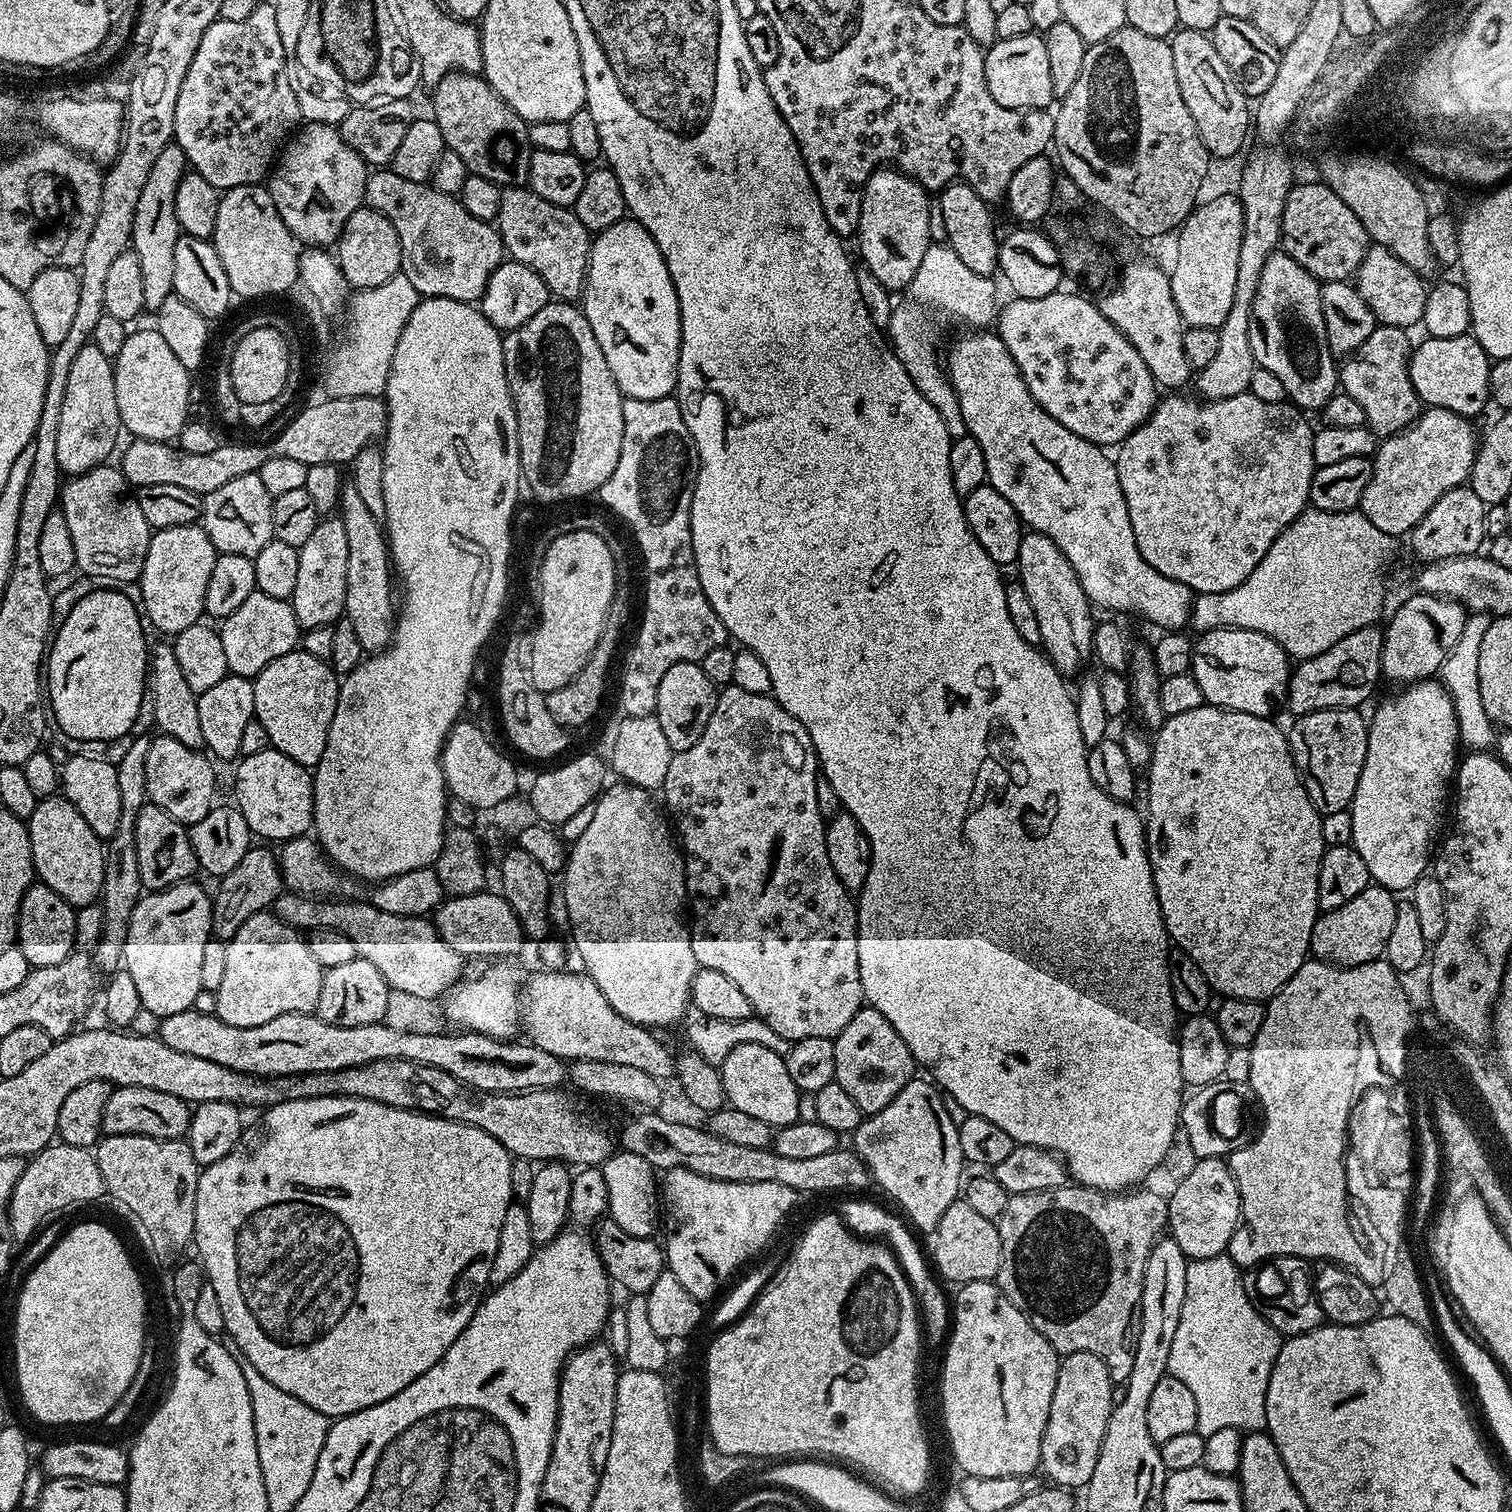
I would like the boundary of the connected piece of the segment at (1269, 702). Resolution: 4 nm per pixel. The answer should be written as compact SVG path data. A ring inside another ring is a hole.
M1212 628L1199 639L1192 649L1190 674L1198 682L1207 703L1215 708L1267 717L1273 715L1279 704L1281 707L1285 703L1293 665L1274 638L1245 628Z

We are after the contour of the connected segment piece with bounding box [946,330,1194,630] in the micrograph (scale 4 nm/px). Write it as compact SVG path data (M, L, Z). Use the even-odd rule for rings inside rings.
M972 330L967 334L969 336L964 336L961 340L953 342L948 356L946 352L946 375L954 394L958 394L958 406L962 406L962 418L967 435L972 436L978 442L978 446L982 446L982 454L986 454L987 483L991 484L994 490L998 490L998 494L1002 494L1002 498L1006 498L1006 502L1010 502L1010 506L1014 506L1014 510L1020 516L1021 525L1027 526L1038 534L1046 534L1046 538L1050 538L1050 542L1054 542L1054 546L1058 546L1058 550L1062 550L1062 554L1066 554L1066 562L1070 562L1070 566L1074 566L1074 574L1078 574L1078 582L1082 586L1089 604L1097 609L1109 608L1112 612L1134 612L1142 619L1157 624L1160 630L1187 629L1192 618L1193 590L1190 586L1186 586L1174 578L1166 578L1166 574L1158 574L1158 570L1154 570L1154 566L1150 566L1141 558L1138 542L1134 538L1134 526L1130 526L1130 510L1126 510L1126 498L1122 494L1122 486L1118 482L1115 459L1111 455L1108 457L1104 453L1107 451L1101 445L1090 442L1086 438L1078 438L1078 434L1066 430L1066 426L1062 426L1062 422L1054 422L1054 418L1050 418L1050 414L1046 414L1046 410L1042 410L1042 406L1038 406L1038 402L1034 402L1030 390L1026 390L1026 382L1022 378L1014 358L1010 358L1010 350L1006 350L1006 346L1000 341L995 331Z

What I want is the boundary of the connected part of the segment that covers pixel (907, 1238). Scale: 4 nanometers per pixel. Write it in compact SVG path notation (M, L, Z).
M848 1200L844 1204L844 1212L842 1211L842 1219L850 1232L865 1238L879 1238L891 1248L916 1296L917 1307L921 1312L922 1328L927 1341L929 1338L932 1342L943 1343L950 1328L949 1297L948 1300L944 1297L941 1286L936 1282L937 1277L933 1274L925 1251L923 1254L916 1245L916 1240L912 1237L913 1229L899 1215L897 1216L892 1212L887 1212L882 1205L871 1204L868 1200Z

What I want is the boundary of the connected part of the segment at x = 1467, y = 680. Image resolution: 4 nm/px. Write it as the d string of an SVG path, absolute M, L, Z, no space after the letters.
M1474 612L1469 615L1466 626L1462 626L1458 646L1450 650L1446 662L1440 667L1438 673L1440 683L1454 702L1454 714L1458 718L1461 745L1465 749L1478 752L1495 749L1498 735L1492 719L1486 714L1486 706L1482 706L1482 689L1478 686L1478 658L1482 655L1482 638L1486 635L1489 619L1487 612Z

